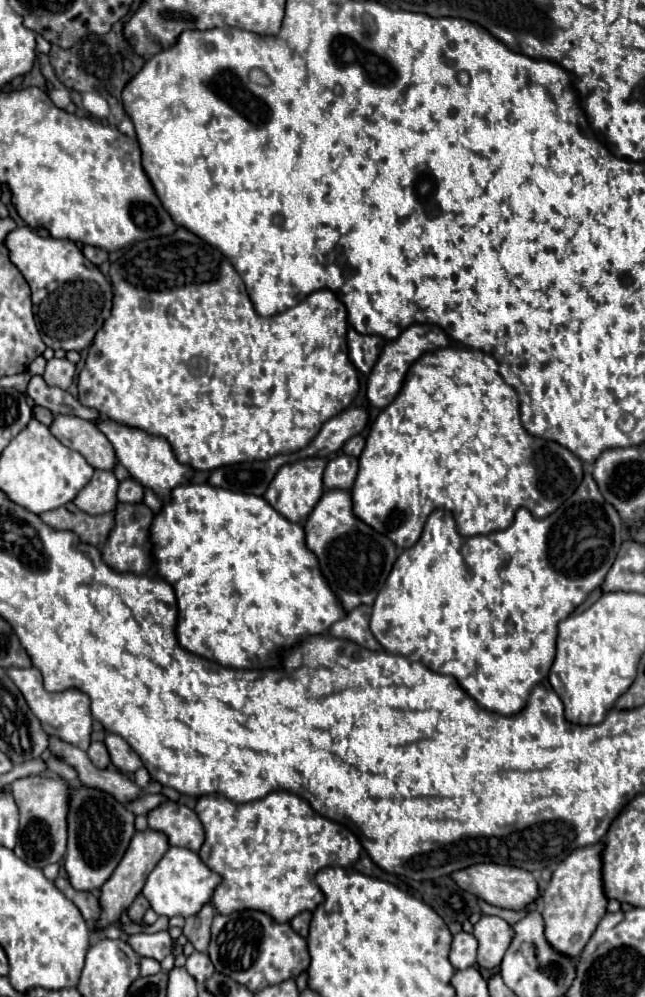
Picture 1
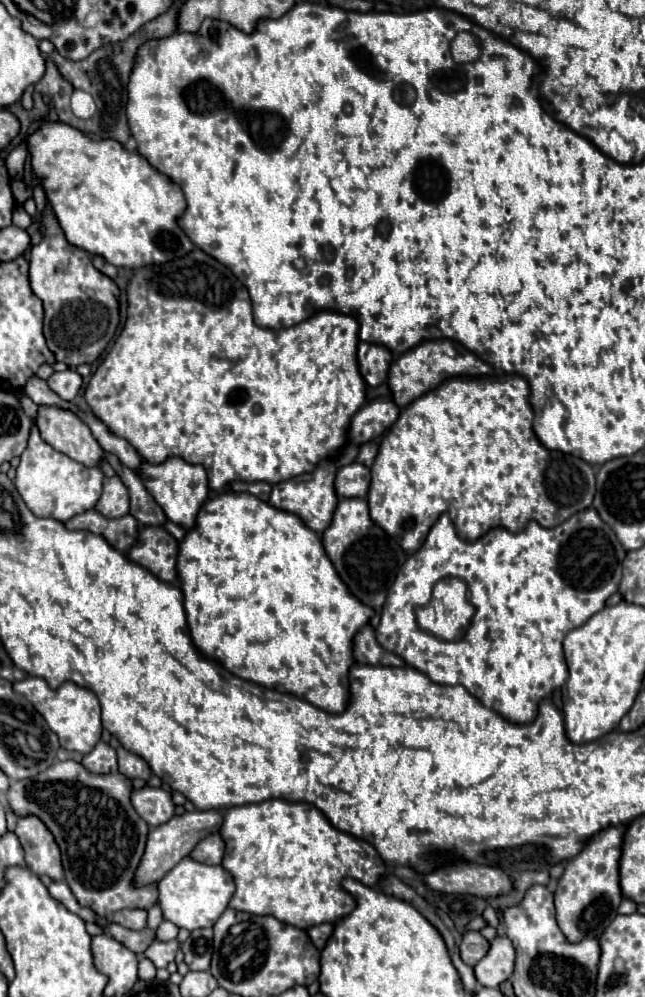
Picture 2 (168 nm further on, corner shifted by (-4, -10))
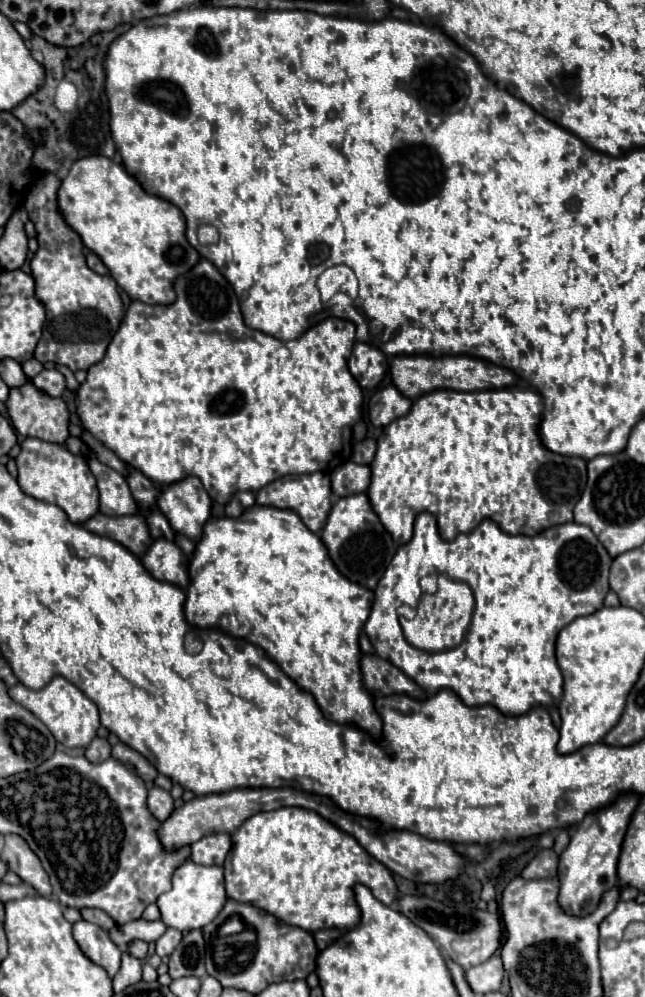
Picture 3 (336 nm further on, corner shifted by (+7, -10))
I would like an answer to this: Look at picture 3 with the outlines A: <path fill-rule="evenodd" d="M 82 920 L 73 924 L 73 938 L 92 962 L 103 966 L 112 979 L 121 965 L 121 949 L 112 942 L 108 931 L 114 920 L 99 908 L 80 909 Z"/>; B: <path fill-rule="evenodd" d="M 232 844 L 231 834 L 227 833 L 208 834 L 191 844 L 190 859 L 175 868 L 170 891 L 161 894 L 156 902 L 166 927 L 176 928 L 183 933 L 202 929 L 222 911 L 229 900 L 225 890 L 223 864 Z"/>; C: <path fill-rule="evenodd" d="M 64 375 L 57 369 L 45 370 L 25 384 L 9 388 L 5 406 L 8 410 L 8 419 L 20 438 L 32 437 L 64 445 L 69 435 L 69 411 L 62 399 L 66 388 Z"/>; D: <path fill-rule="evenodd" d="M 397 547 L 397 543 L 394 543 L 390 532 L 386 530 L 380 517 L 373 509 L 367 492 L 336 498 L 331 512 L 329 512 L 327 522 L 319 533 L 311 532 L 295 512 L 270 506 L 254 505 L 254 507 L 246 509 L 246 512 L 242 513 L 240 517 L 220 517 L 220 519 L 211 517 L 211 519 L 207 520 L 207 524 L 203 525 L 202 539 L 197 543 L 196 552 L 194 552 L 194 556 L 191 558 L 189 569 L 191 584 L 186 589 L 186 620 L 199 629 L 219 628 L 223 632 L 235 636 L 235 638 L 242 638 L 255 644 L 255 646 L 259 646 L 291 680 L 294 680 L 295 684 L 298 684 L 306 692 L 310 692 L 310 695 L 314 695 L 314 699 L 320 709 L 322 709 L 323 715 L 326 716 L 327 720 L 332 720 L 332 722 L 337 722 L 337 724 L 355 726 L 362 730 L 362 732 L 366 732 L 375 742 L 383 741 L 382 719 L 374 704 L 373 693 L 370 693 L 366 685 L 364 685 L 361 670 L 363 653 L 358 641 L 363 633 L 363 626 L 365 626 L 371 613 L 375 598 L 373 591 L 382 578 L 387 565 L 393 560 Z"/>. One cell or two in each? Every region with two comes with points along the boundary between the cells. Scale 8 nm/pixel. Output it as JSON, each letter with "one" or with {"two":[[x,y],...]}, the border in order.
{"A":{"two":[[82,919],[96,923],[106,931]]},"B":{"two":[[189,859],[204,865],[216,864],[222,866]]},"C":{"two":[[31,379],[30,381],[36,387],[42,389],[47,394],[60,397]]},"D":{"two":[[319,533],[319,537],[334,566],[347,579],[373,590]]}}

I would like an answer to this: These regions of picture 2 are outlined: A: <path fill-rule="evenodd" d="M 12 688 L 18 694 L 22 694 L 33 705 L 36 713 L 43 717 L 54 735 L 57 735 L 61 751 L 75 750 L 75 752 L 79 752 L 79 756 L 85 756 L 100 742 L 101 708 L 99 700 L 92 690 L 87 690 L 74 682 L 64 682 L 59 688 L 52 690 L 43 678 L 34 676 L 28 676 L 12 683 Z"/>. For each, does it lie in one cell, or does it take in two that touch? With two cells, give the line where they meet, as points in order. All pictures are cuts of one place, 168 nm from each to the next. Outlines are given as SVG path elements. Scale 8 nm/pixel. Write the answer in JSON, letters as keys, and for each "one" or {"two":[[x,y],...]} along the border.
{"A":"one"}

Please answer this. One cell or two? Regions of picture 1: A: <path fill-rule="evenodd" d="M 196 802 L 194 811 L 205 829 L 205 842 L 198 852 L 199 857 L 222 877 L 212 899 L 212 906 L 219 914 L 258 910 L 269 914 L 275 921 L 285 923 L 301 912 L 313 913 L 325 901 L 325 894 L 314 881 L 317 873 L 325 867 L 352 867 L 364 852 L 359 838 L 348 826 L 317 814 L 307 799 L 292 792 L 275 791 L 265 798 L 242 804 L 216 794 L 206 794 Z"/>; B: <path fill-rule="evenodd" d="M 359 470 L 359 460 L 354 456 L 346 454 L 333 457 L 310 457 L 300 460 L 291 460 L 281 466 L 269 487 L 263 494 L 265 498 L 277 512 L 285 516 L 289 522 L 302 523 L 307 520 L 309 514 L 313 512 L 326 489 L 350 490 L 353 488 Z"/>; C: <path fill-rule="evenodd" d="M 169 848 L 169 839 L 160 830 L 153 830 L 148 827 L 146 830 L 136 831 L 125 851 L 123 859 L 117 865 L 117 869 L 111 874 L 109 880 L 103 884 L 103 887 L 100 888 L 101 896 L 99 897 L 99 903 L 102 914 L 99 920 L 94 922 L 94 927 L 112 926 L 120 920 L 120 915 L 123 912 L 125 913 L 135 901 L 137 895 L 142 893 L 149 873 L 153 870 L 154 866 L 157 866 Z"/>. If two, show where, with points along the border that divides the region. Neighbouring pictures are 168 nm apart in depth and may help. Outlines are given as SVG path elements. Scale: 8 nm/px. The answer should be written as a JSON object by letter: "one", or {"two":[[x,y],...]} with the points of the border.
{"A":"one","B":{"two":[[331,458],[326,464],[322,475],[323,485],[326,488]]},"C":"one"}

